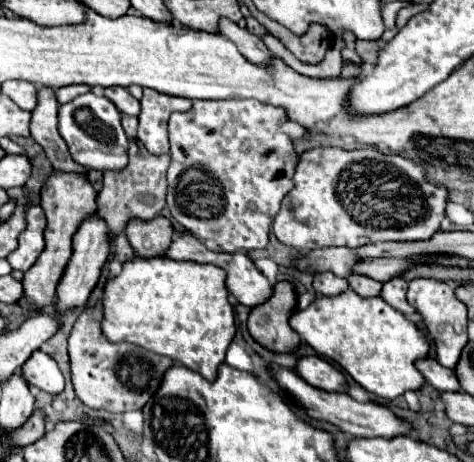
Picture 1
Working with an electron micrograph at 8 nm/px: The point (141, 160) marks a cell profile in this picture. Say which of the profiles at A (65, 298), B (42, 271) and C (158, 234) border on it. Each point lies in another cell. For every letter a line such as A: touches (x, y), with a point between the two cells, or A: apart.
A: touches (107, 226)
B: touches (96, 202)
C: touches (141, 218)

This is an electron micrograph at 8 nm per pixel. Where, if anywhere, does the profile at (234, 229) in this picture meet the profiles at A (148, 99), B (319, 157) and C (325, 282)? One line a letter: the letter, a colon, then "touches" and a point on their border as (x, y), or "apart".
A: touches (167, 124)
B: touches (284, 197)
C: apart

